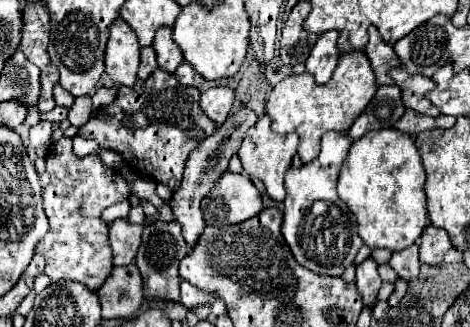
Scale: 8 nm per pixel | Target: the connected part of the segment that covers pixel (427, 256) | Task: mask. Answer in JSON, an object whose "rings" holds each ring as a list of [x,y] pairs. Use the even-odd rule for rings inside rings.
{"rings":[[[429,225],[421,235],[419,261],[425,265],[439,265],[449,249],[451,249],[449,235],[443,229]]]}

